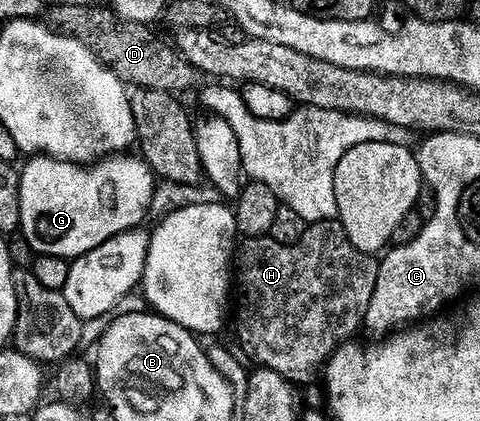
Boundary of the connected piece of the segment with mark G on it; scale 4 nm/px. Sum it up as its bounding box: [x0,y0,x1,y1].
[20,156,158,260]

